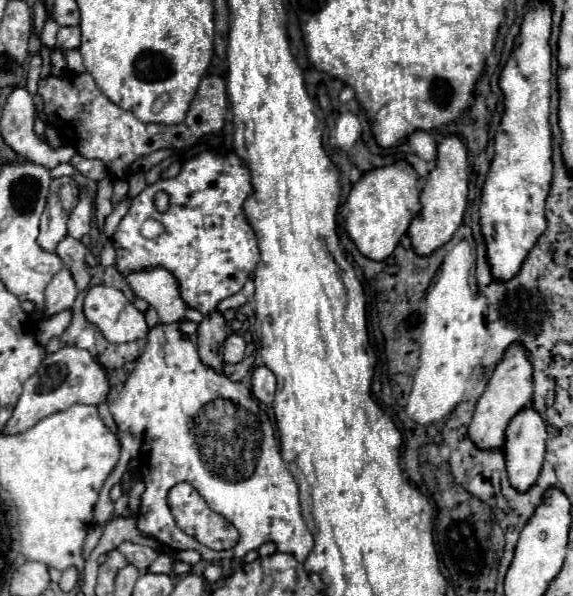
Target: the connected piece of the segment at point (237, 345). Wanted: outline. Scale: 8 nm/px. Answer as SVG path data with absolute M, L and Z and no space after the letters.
M231 334L225 340L225 362L237 364L243 360L243 354L245 354L245 340L239 334Z

